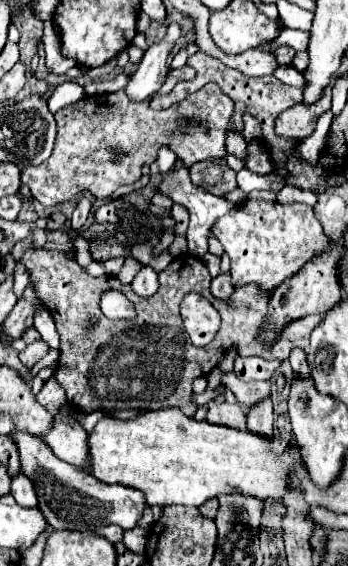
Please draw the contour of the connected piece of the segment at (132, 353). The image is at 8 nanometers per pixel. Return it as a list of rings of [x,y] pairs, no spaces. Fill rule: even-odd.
[[[30,249],[24,253],[24,257],[20,259],[30,275],[32,275],[32,283],[36,285],[38,295],[44,299],[44,303],[48,305],[56,329],[60,333],[60,359],[58,359],[58,371],[56,371],[56,381],[66,389],[68,393],[68,403],[72,407],[76,407],[82,413],[92,413],[96,409],[108,409],[108,411],[118,411],[118,409],[166,409],[166,407],[180,407],[186,415],[194,415],[196,405],[192,403],[192,381],[196,377],[208,375],[220,361],[222,353],[228,349],[238,349],[240,355],[258,355],[264,357],[266,361],[278,359],[284,361],[288,359],[290,351],[294,347],[302,347],[308,349],[310,343],[310,333],[312,329],[320,323],[320,315],[308,315],[302,317],[298,321],[290,321],[286,325],[286,329],[282,329],[280,333],[276,333],[276,343],[272,343],[270,347],[266,347],[260,339],[262,335],[262,325],[268,323],[268,301],[270,295],[256,283],[250,283],[246,287],[238,287],[234,289],[230,301],[222,301],[216,299],[210,293],[210,273],[202,259],[194,257],[194,255],[180,255],[172,261],[172,265],[168,265],[162,273],[160,273],[160,289],[156,291],[156,295],[144,299],[138,297],[130,285],[122,285],[120,281],[116,281],[114,277],[106,275],[106,277],[92,277],[88,275],[74,259],[64,257],[62,251],[46,251],[46,249]],[[106,291],[120,291],[124,293],[136,309],[136,319],[108,319],[102,311],[100,311],[100,299]],[[186,293],[200,293],[202,297],[206,297],[208,301],[212,301],[212,305],[220,311],[222,315],[222,325],[218,335],[214,337],[212,343],[204,345],[204,347],[194,347],[192,341],[188,341],[188,335],[182,329],[182,317],[180,317],[180,303],[186,297]]]

